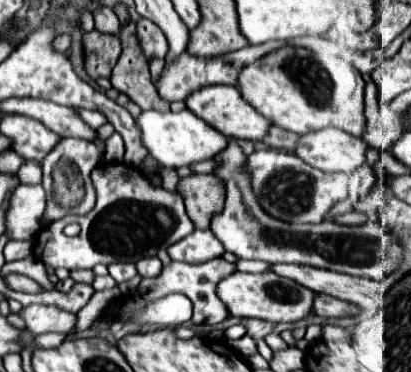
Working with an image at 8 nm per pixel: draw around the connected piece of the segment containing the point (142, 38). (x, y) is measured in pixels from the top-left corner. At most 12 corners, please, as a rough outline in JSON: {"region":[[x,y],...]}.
{"region":[[138,18],[138,44],[146,60],[164,60],[168,42],[148,18]]}

